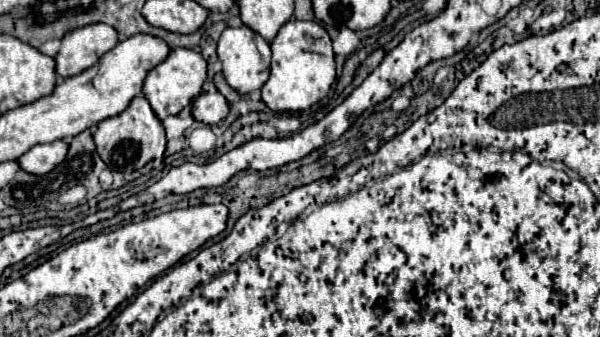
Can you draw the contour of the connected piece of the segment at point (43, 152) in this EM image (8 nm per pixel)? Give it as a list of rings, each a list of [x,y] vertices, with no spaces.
[[[63,140],[49,142],[49,144],[37,144],[31,150],[27,150],[17,162],[25,172],[43,176],[51,172],[59,162],[63,162],[63,158],[67,156],[67,148],[69,146]]]

